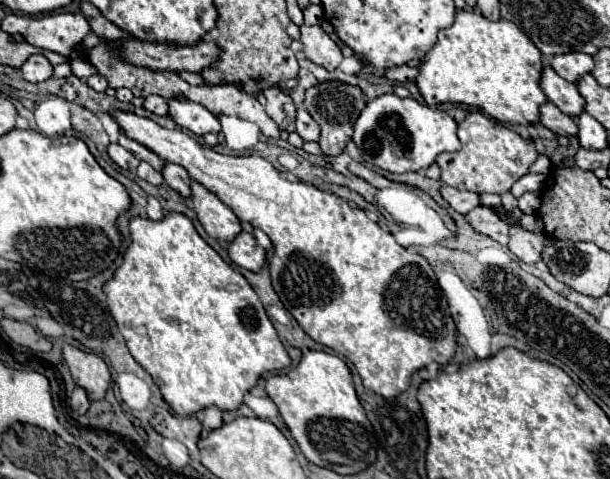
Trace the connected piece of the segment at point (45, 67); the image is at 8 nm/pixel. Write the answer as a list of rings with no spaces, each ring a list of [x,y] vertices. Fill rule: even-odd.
[[[44,55],[28,57],[26,63],[20,67],[20,71],[22,71],[22,77],[26,81],[30,81],[30,83],[40,83],[40,81],[46,81],[46,79],[50,79],[54,75],[52,65]]]

